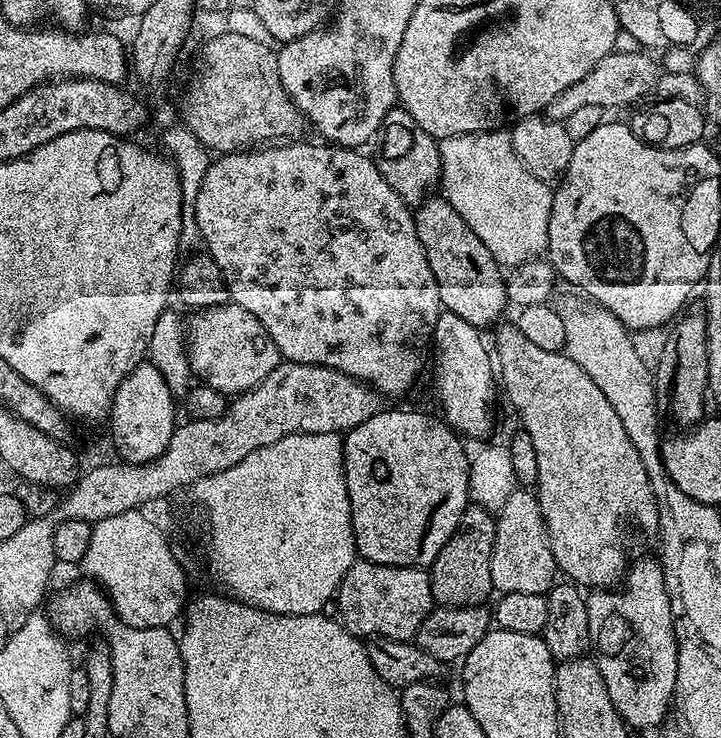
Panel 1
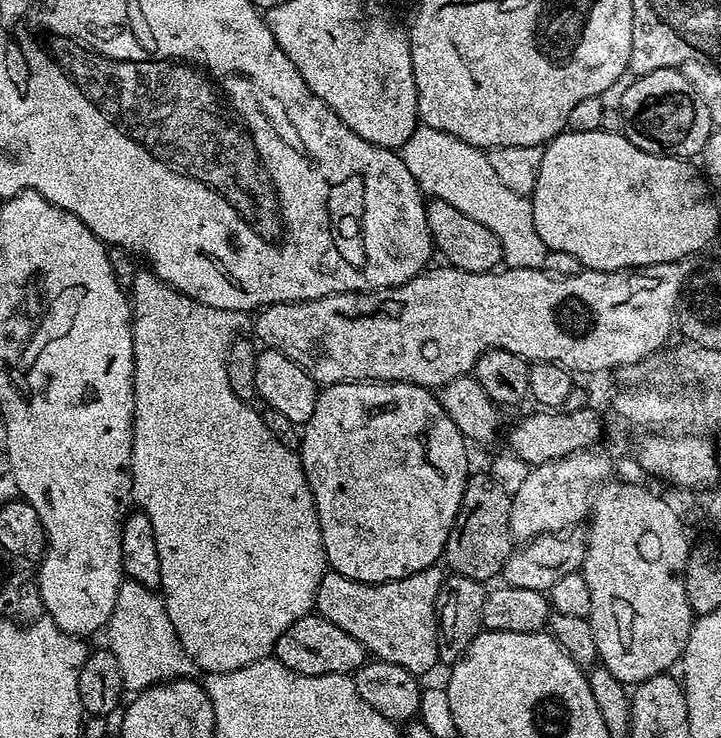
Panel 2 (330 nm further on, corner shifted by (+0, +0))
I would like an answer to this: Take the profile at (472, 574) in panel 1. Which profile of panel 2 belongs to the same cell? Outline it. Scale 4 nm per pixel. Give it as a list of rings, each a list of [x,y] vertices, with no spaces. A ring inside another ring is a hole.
[[[491,474],[469,475],[468,489],[464,492],[460,512],[456,515],[456,524],[450,530],[444,547],[443,563],[449,569],[452,567],[451,571],[457,576],[481,582],[495,581],[506,558],[510,558],[514,551],[514,537],[510,530],[511,509],[511,495]]]

